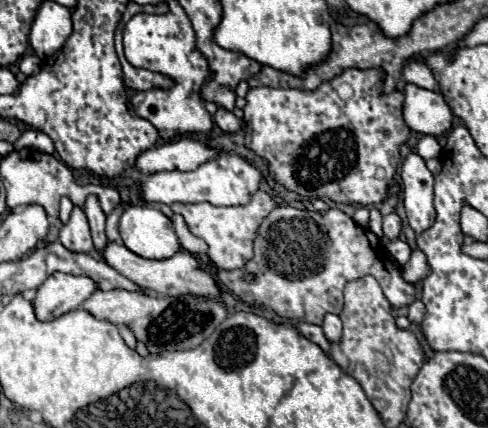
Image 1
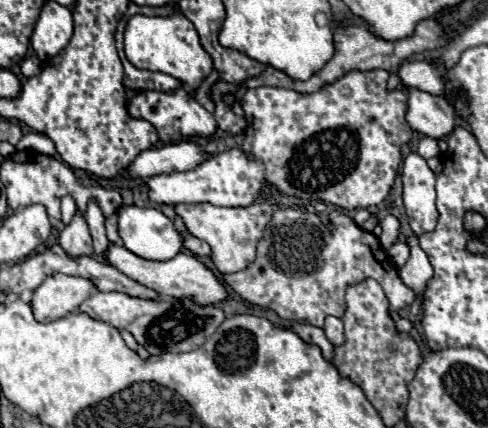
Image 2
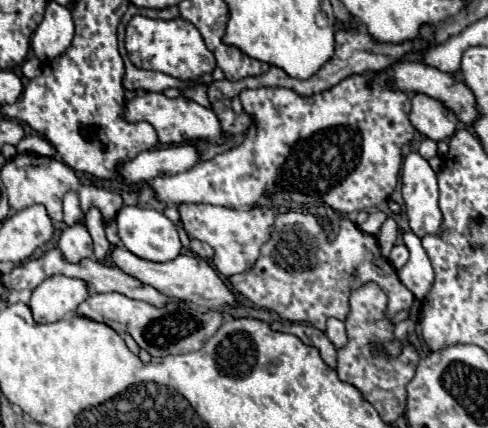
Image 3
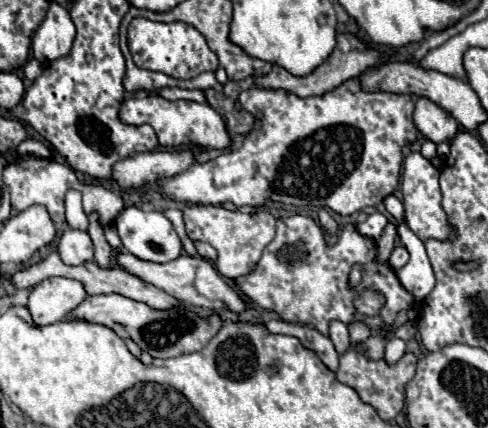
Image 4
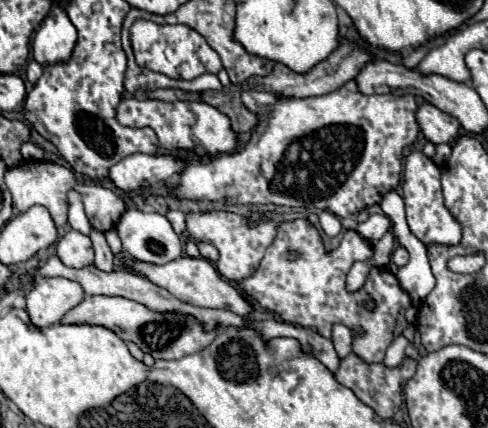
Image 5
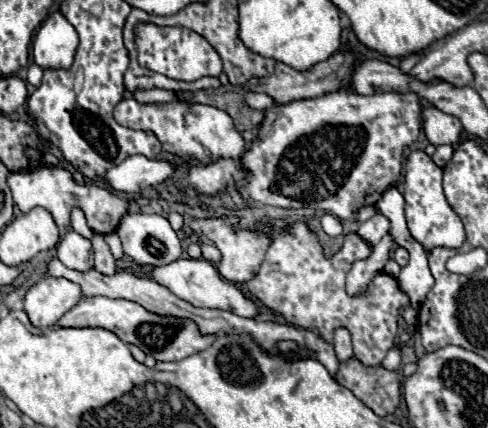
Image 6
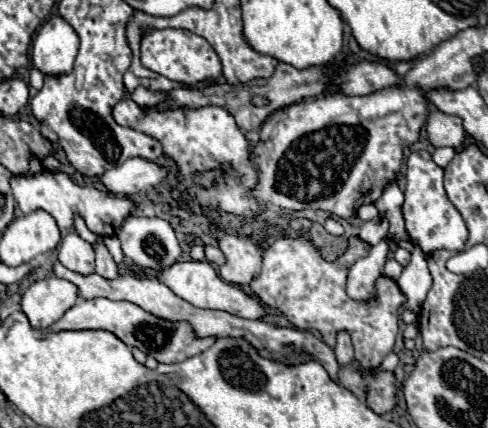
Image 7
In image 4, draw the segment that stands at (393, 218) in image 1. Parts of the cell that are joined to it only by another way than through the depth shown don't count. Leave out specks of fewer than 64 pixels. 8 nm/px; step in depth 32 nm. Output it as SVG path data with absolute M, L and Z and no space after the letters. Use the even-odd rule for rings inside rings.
M388 222L388 224L386 224L386 228L384 228L384 232L382 232L382 236L380 236L380 238L378 238L378 242L376 242L380 260L388 262L390 252L392 252L392 248L396 246L396 238L398 238L398 234L396 234L396 224L394 224L394 222Z

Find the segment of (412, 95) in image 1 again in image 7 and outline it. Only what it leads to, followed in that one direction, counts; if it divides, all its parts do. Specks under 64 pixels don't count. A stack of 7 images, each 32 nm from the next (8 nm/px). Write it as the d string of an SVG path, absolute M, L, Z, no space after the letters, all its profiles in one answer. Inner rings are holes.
M440 110L428 112L426 132L428 132L428 140L434 148L450 146L450 148L458 150L466 144L462 120L458 116L450 116L450 114L444 114Z

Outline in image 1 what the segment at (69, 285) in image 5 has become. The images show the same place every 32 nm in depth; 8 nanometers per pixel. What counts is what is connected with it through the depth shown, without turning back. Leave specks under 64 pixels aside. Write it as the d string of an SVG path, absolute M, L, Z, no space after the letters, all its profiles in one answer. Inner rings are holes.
M52 274L40 288L34 298L34 310L40 320L54 320L64 312L76 310L86 298L96 290L96 282L88 276L74 274Z

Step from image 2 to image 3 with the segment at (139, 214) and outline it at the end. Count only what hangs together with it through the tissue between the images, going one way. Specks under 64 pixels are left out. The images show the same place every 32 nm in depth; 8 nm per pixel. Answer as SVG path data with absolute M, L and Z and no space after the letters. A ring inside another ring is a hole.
M122 206L116 216L116 222L118 222L118 236L120 236L122 244L126 246L126 250L130 250L132 254L136 254L144 260L168 262L168 260L174 260L182 252L182 242L178 238L176 226L172 224L172 220L168 220L158 210L144 210L138 206Z

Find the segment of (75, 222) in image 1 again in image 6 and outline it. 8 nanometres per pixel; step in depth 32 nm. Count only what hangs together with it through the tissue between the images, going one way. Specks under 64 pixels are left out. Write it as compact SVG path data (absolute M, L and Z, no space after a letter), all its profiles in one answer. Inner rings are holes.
M70 230L64 234L64 238L60 238L60 242L56 244L58 250L58 260L72 268L72 270L88 270L92 268L92 244L88 238L80 236L78 232Z

